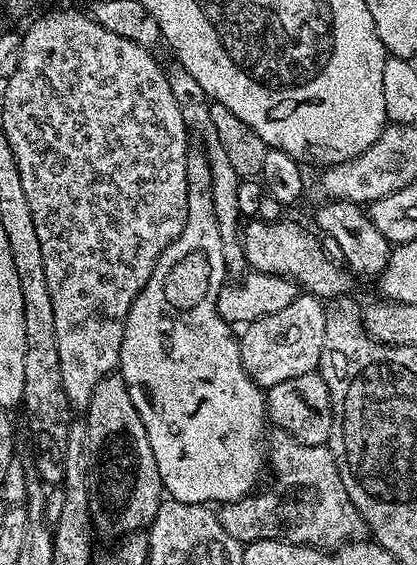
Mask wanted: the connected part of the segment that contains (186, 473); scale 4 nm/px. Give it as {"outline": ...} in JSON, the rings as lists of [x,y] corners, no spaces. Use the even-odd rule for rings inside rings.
{"outline":[[[191,145],[186,151],[186,172],[190,175],[190,215],[186,221],[184,232],[164,248],[164,252],[158,257],[156,268],[152,276],[148,278],[148,284],[138,293],[138,298],[132,304],[132,308],[126,317],[126,327],[124,328],[124,340],[120,348],[120,375],[127,385],[128,393],[135,405],[136,412],[144,422],[144,428],[148,432],[148,440],[152,444],[152,456],[156,456],[156,468],[160,468],[160,480],[162,481],[163,491],[173,501],[183,502],[184,504],[225,504],[227,502],[238,502],[259,489],[258,477],[264,474],[264,463],[267,461],[268,454],[264,449],[264,439],[267,437],[268,415],[266,413],[266,395],[263,387],[255,384],[244,372],[244,364],[240,360],[240,348],[238,338],[233,334],[231,323],[225,322],[218,315],[218,297],[223,286],[227,285],[228,275],[224,260],[224,248],[222,247],[222,237],[224,233],[220,224],[217,223],[215,205],[212,198],[212,169],[209,167],[208,156],[201,145]]]}

